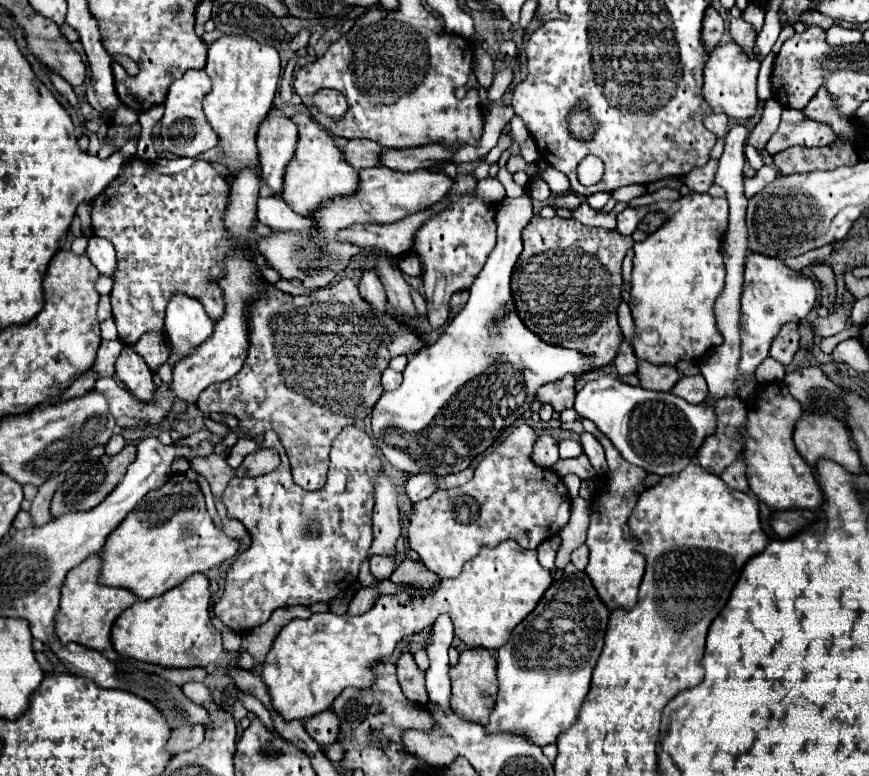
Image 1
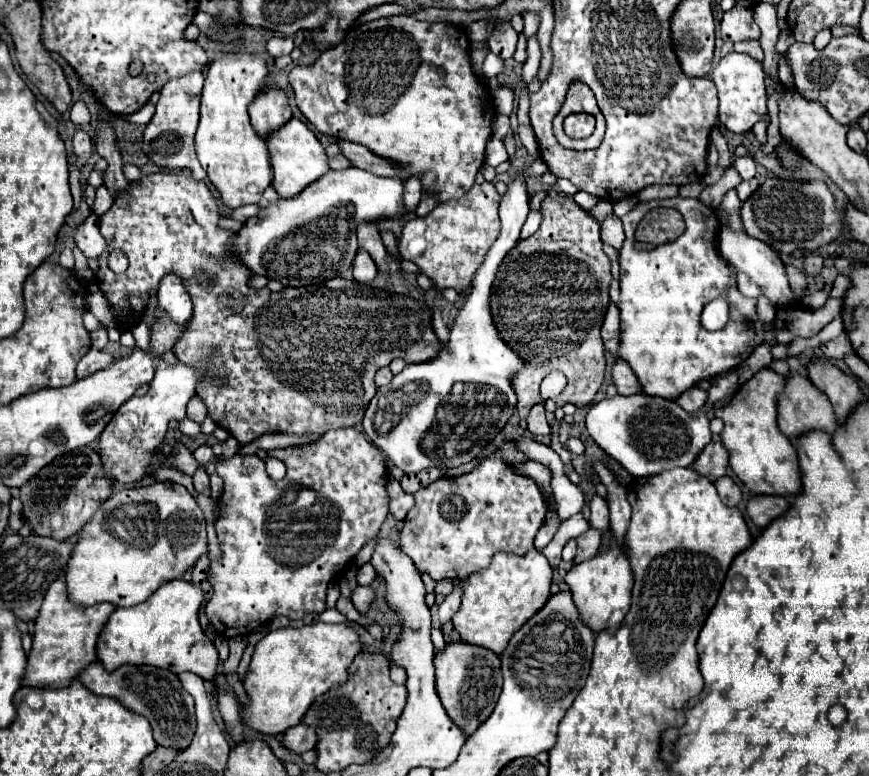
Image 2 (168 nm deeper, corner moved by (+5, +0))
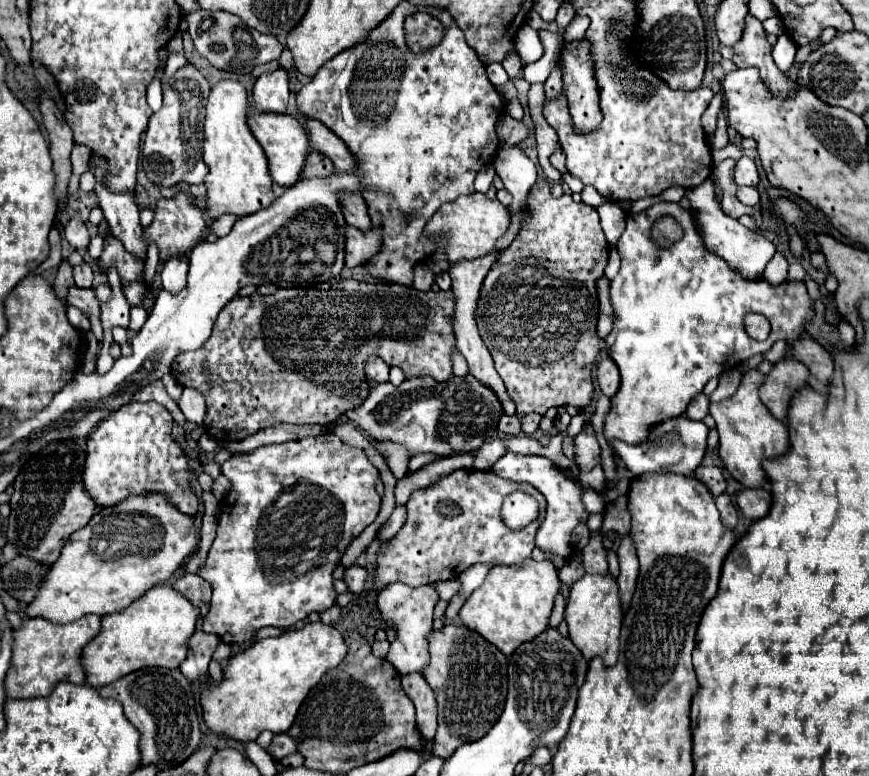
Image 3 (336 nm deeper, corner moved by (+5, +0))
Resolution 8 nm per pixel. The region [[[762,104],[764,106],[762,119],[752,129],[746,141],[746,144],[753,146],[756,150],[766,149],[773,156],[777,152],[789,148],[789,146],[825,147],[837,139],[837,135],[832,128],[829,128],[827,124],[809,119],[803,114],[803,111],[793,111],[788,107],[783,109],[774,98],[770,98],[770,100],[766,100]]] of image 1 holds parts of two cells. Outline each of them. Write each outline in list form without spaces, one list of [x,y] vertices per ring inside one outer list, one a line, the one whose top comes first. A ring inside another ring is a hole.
[[[774,98],[766,100],[763,104],[763,115],[760,122],[752,129],[747,136],[746,144],[753,146],[756,150],[764,150],[768,140],[772,137],[781,120],[783,107],[777,104]]]
[[[786,107],[782,111],[778,128],[765,149],[773,156],[789,146],[825,147],[836,139],[836,133],[827,124],[809,119],[803,111],[793,111]]]

